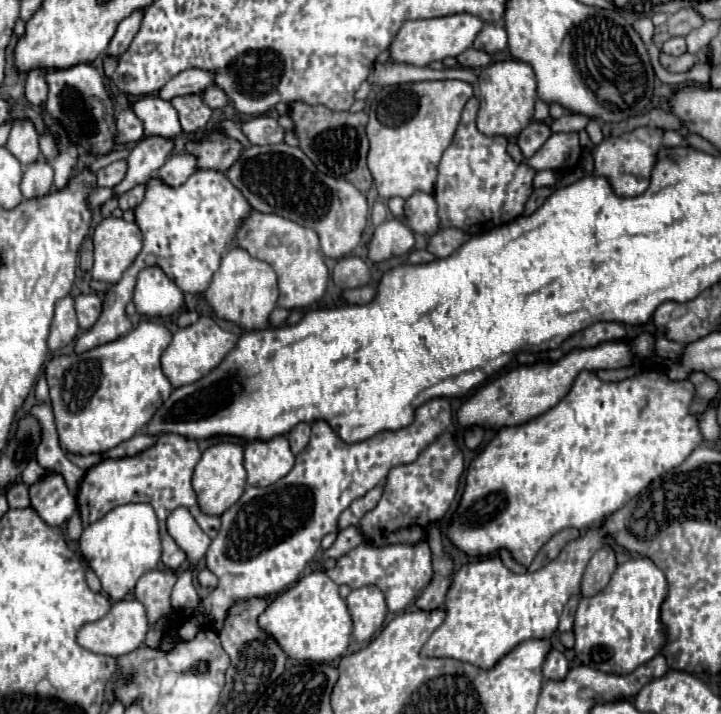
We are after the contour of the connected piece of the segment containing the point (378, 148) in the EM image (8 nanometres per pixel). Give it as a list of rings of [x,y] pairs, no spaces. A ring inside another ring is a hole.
[[[416,81],[416,83],[402,83],[402,85],[390,85],[384,87],[374,101],[370,103],[368,115],[370,121],[366,125],[370,151],[368,151],[368,169],[374,177],[378,195],[384,199],[402,197],[408,199],[414,193],[434,193],[434,183],[438,175],[438,163],[446,147],[452,143],[452,137],[456,133],[462,109],[466,101],[474,95],[474,87],[464,81]]]

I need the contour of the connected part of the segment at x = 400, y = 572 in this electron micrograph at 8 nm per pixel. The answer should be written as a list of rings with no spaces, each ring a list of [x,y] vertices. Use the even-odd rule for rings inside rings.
[[[420,539],[416,545],[386,545],[386,547],[372,547],[368,543],[362,543],[354,549],[350,549],[346,555],[342,555],[336,561],[334,569],[324,569],[324,573],[338,585],[346,583],[352,589],[364,587],[364,585],[376,585],[384,597],[388,611],[400,613],[404,611],[430,583],[432,579],[432,551],[430,545],[424,539]]]

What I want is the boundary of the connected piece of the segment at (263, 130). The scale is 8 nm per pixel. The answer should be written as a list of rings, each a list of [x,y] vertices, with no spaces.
[[[258,115],[258,117],[252,117],[250,121],[244,121],[242,131],[254,145],[284,143],[284,135],[286,135],[286,131],[270,115]]]

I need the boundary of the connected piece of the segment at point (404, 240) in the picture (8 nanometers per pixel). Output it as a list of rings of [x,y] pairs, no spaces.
[[[390,219],[376,227],[370,241],[370,259],[382,261],[394,255],[404,255],[414,247],[414,233],[406,221]]]

